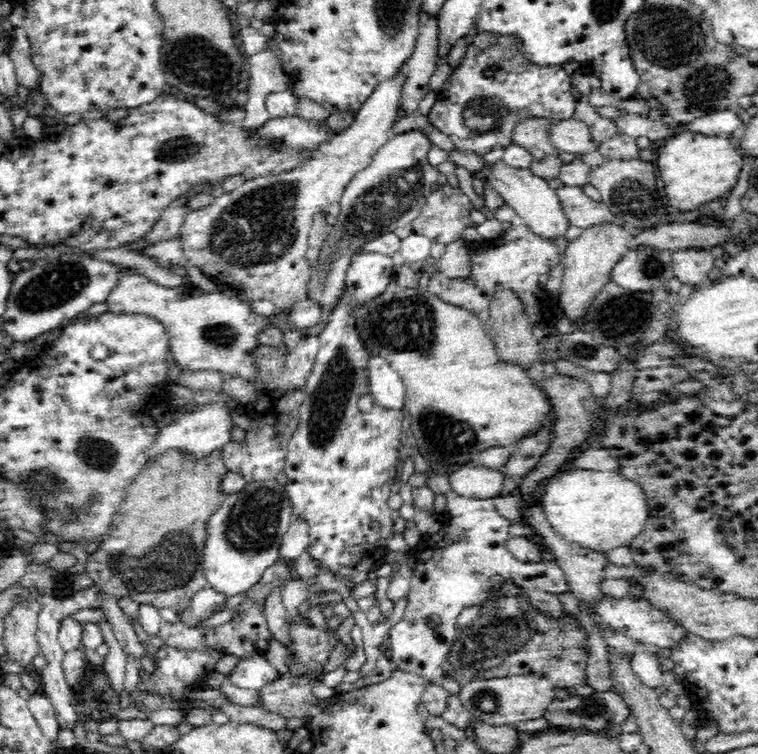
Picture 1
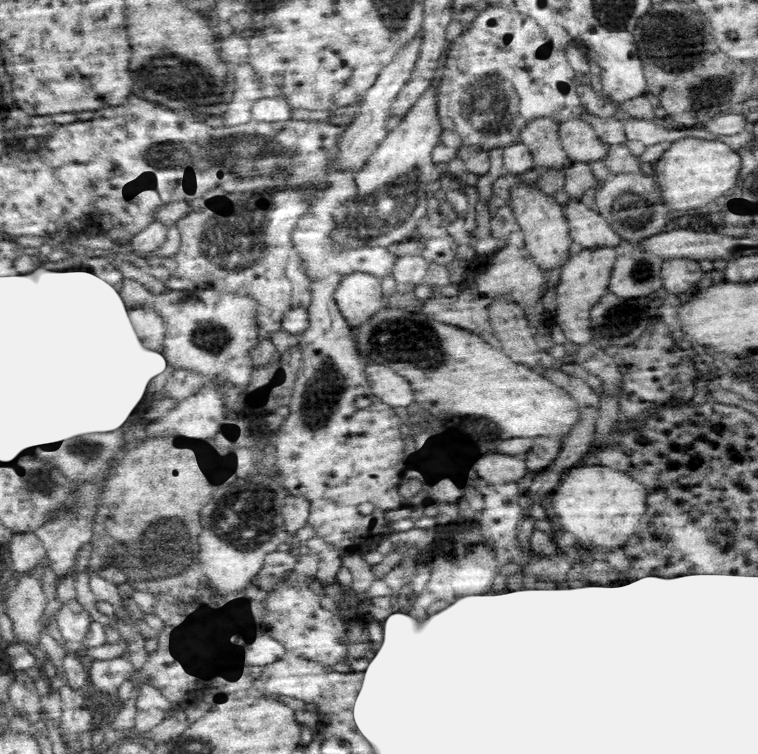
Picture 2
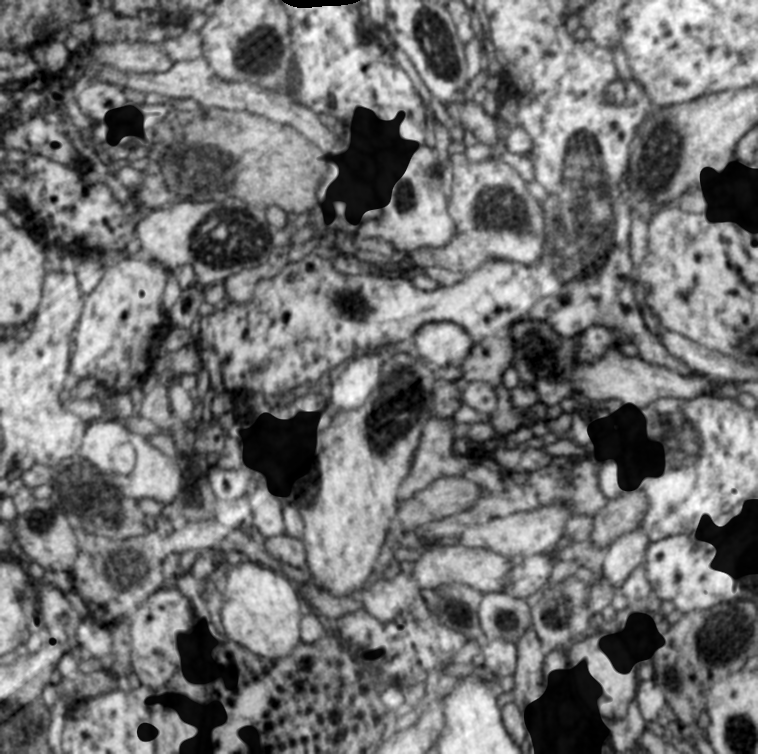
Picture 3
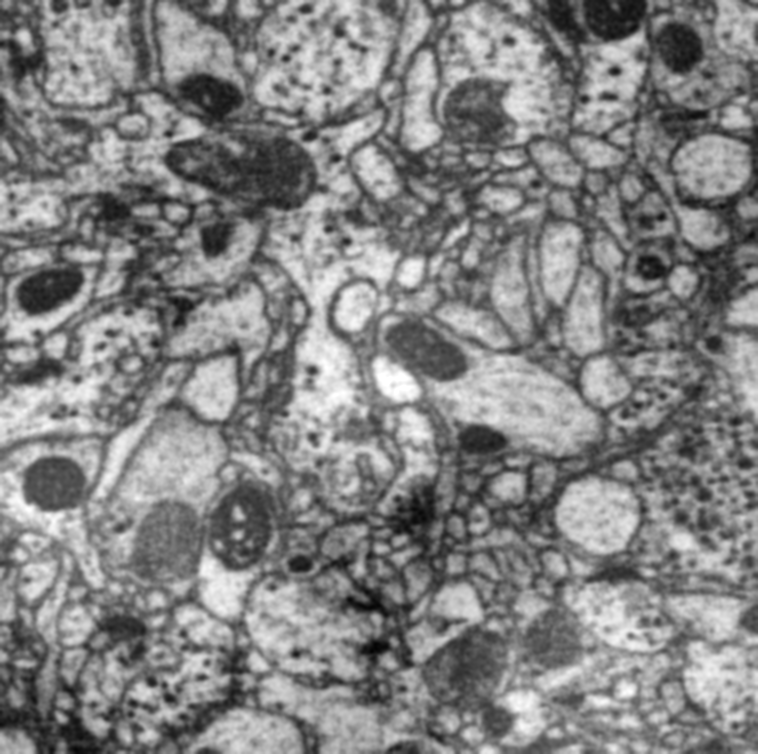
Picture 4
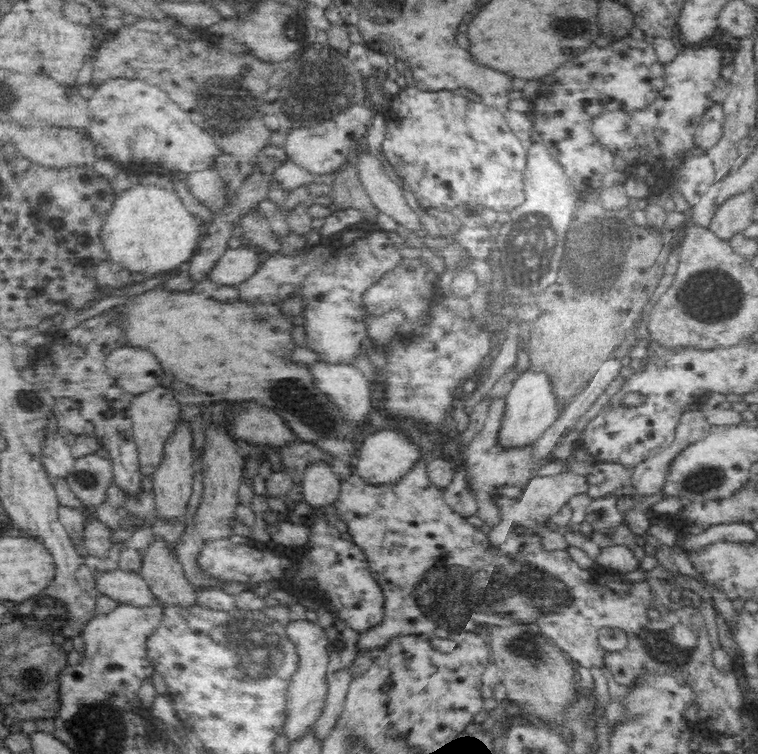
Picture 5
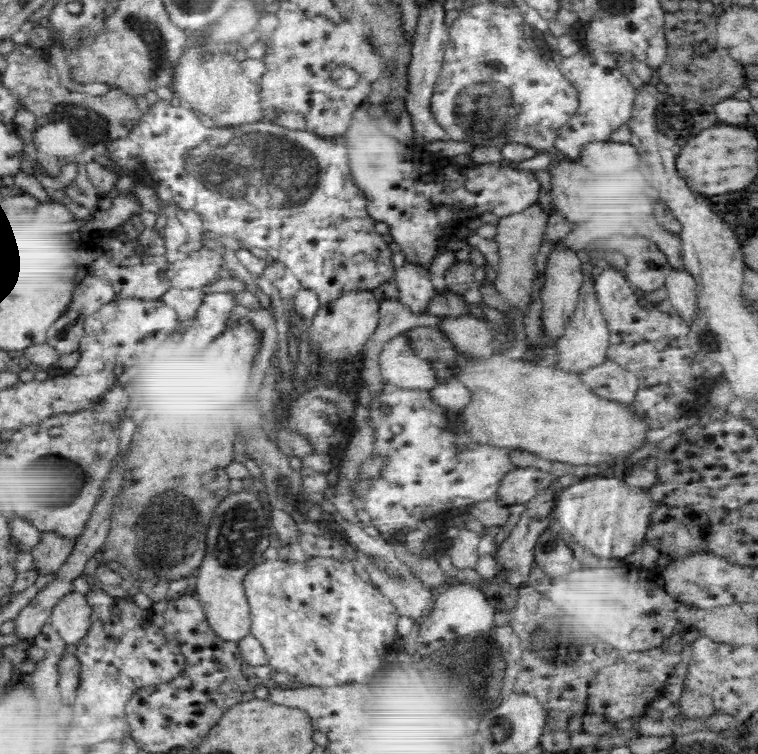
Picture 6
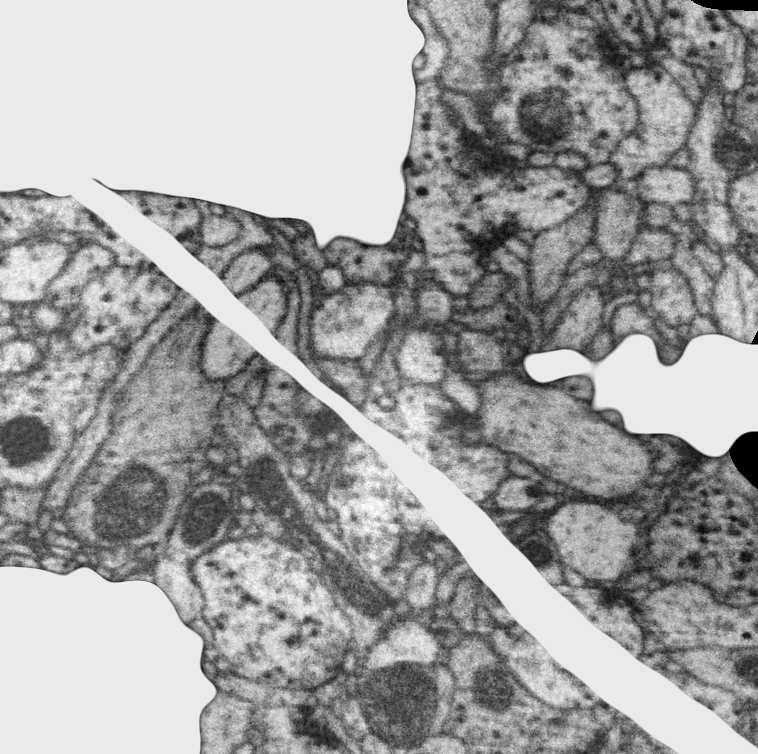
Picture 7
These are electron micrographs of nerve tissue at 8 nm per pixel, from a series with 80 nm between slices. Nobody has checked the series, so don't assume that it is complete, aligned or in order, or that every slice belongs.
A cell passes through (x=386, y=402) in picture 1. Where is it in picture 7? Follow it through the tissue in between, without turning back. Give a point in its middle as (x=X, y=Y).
(x=421, y=360)

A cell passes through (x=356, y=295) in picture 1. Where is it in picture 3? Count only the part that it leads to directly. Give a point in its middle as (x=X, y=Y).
(x=443, y=343)

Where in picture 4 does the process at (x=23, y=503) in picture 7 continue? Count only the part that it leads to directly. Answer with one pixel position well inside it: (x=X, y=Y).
(x=36, y=577)

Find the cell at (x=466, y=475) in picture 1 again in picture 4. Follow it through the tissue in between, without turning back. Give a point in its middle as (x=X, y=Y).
(x=513, y=486)

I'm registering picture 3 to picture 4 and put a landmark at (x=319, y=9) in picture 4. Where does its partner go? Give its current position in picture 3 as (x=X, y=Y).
(x=753, y=276)

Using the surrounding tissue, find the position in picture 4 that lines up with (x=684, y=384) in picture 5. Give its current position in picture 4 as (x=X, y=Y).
(x=72, y=386)

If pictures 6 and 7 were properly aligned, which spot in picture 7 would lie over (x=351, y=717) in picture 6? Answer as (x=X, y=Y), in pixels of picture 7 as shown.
(x=283, y=718)

